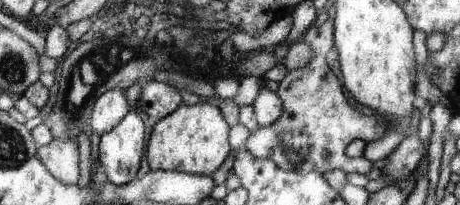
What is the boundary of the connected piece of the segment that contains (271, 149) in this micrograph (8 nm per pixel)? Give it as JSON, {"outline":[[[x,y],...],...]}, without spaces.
{"outline":[[[332,18],[327,19],[320,26],[312,25],[300,39],[308,44],[314,56],[304,68],[288,70],[284,79],[279,82],[278,92],[280,92],[280,96],[284,96],[283,115],[269,127],[259,126],[253,132],[253,135],[250,136],[249,140],[246,141],[245,149],[258,158],[274,160],[281,169],[287,169],[288,171],[294,169],[297,173],[307,173],[310,171],[325,173],[334,169],[340,169],[345,173],[358,172],[366,174],[371,170],[370,165],[372,163],[362,158],[362,156],[348,157],[344,153],[346,146],[350,142],[354,142],[354,140],[364,140],[366,143],[376,140],[379,136],[384,136],[384,133],[387,133],[388,130],[394,129],[395,126],[389,123],[388,120],[384,120],[384,116],[376,118],[376,116],[358,114],[354,110],[354,106],[350,106],[350,102],[346,100],[342,84],[330,72],[328,62],[326,62],[326,54],[335,45]]]}

